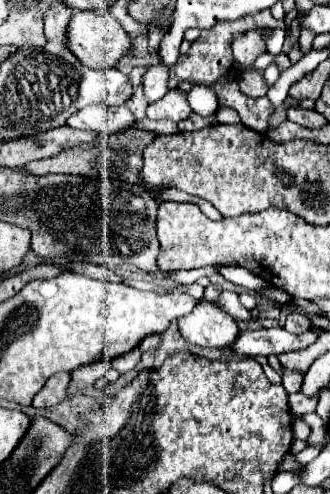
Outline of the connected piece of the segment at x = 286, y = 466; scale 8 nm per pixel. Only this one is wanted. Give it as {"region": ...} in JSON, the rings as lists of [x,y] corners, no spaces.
{"region":[[[289,454],[287,458],[283,458],[281,460],[281,464],[279,464],[279,470],[277,472],[293,472],[293,474],[299,474],[301,470],[303,470],[303,464],[301,462],[297,462],[295,458],[293,458],[293,454]]]}

